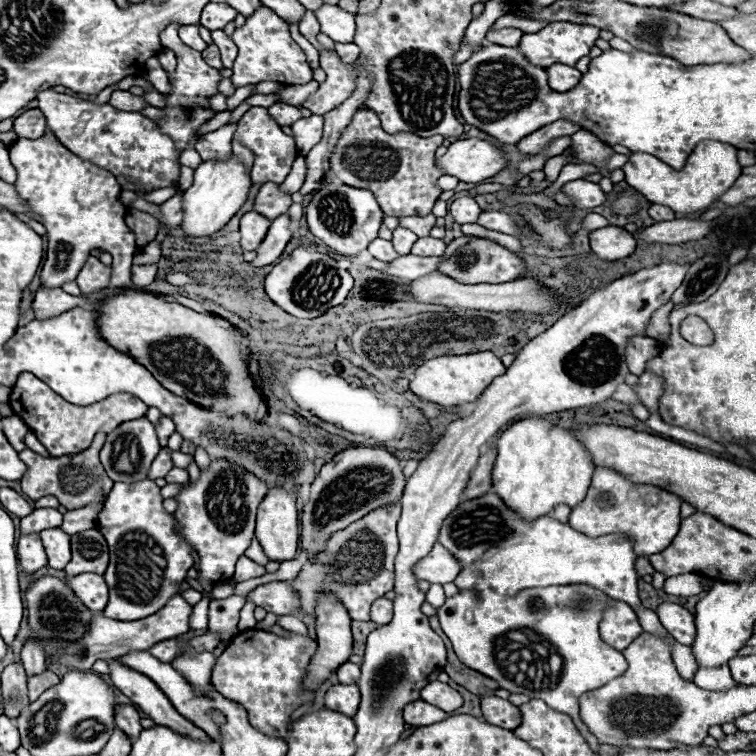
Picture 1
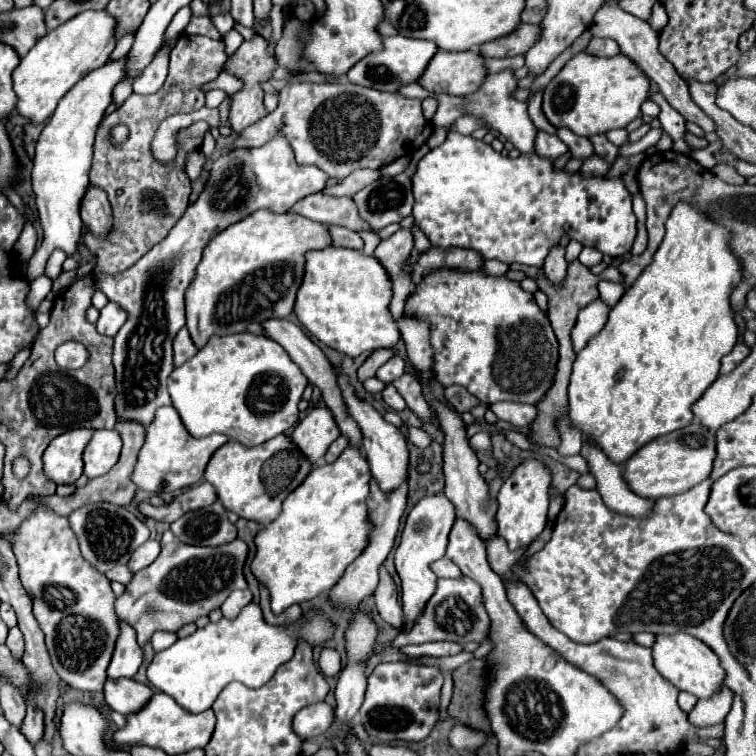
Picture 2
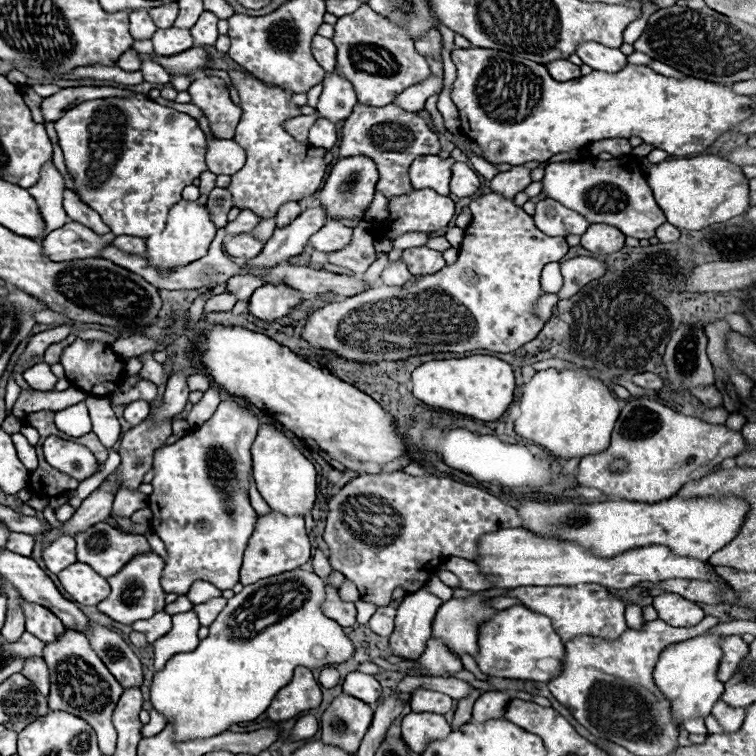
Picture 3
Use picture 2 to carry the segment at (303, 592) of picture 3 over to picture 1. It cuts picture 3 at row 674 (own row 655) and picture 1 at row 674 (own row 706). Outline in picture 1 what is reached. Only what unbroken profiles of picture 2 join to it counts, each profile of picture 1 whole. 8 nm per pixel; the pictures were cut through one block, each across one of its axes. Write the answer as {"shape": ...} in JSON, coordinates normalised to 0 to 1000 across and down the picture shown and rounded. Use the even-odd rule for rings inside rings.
{"shape":[[[267,862],[267,865],[259,865],[259,868],[243,868],[243,870],[235,870],[228,881],[249,897],[249,902],[265,913],[275,910],[278,907],[278,892],[280,892],[280,884],[286,878],[286,870],[280,862]]]}

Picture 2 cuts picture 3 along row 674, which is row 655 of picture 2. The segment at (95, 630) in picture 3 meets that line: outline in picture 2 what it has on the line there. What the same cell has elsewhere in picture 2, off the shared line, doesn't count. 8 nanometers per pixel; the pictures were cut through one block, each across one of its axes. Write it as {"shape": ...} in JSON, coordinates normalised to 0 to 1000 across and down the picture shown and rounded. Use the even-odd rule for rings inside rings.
{"shape":[[[164,823],[159,828],[161,828],[161,839],[159,839],[159,847],[153,849],[153,862],[143,881],[146,899],[177,897],[177,892],[188,878],[188,857],[180,852],[180,839]]]}

